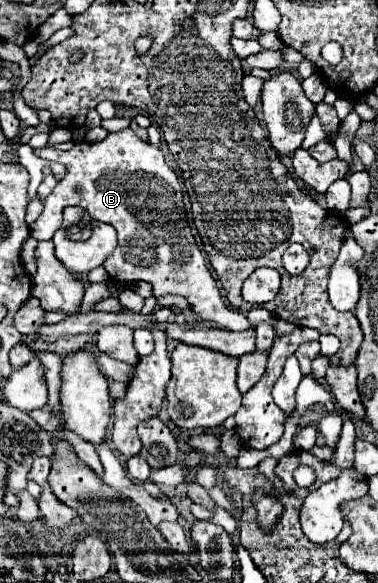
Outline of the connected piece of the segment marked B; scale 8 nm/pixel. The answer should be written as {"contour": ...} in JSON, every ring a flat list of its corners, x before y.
{"contour":[[127,128,107,134,101,142,75,144,67,152,55,148,37,148,33,152,39,158,61,162,67,168,65,178,45,198,43,214,29,226,33,238,49,240,61,226,63,208,83,206,95,220,107,222,117,230,119,246,103,266,119,284,145,280,153,284,155,296,179,294,187,298,189,304,191,284,217,284,191,234,181,182,157,146,141,142,135,132]]}

